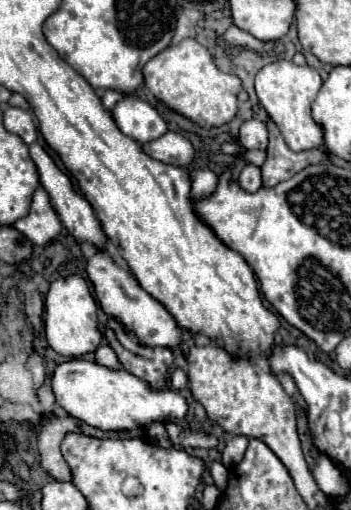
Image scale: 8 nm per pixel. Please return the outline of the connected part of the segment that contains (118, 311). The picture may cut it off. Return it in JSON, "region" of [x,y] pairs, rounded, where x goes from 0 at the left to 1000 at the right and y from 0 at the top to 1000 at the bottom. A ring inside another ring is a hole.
{"region":[[[274,492],[274,500],[251,508],[245,531],[268,555],[274,582],[285,586],[285,602],[302,610],[302,618],[342,622],[348,637],[370,653],[382,653],[399,673],[422,680],[479,680],[479,684],[496,684],[501,676],[513,676],[519,645],[479,614],[479,606],[456,590],[427,582],[365,531],[330,520],[330,512],[302,492]]]}

